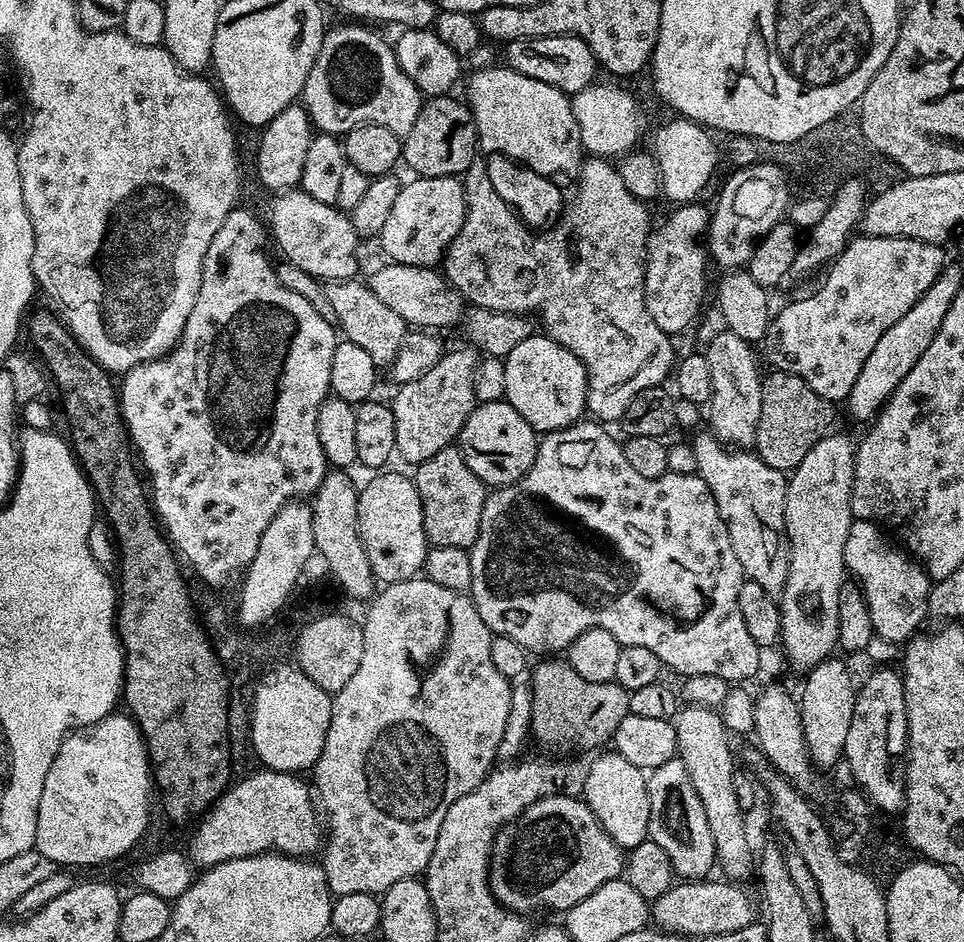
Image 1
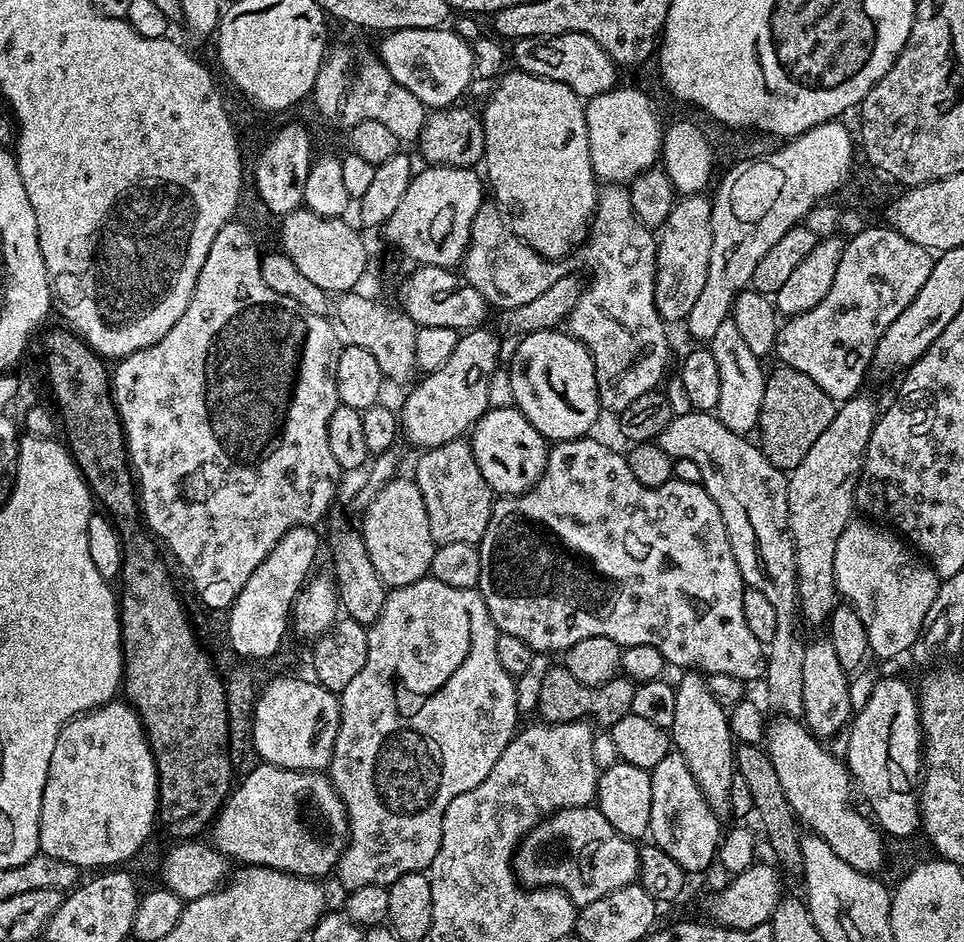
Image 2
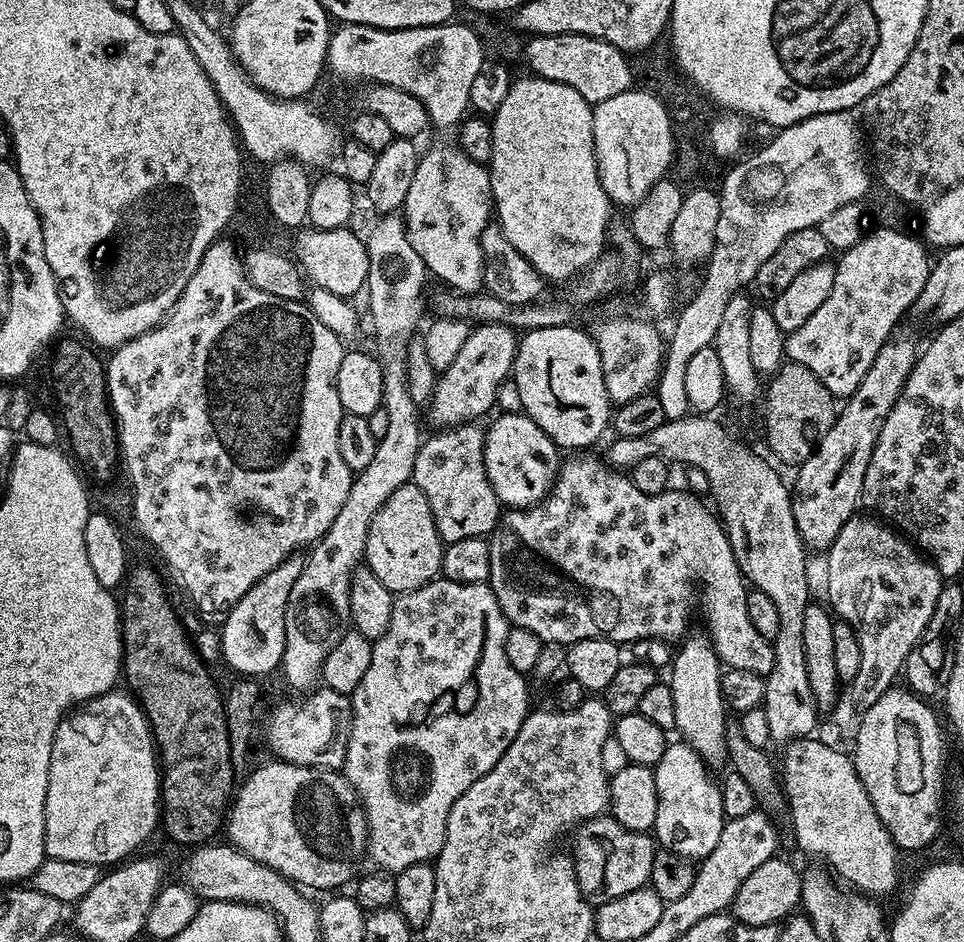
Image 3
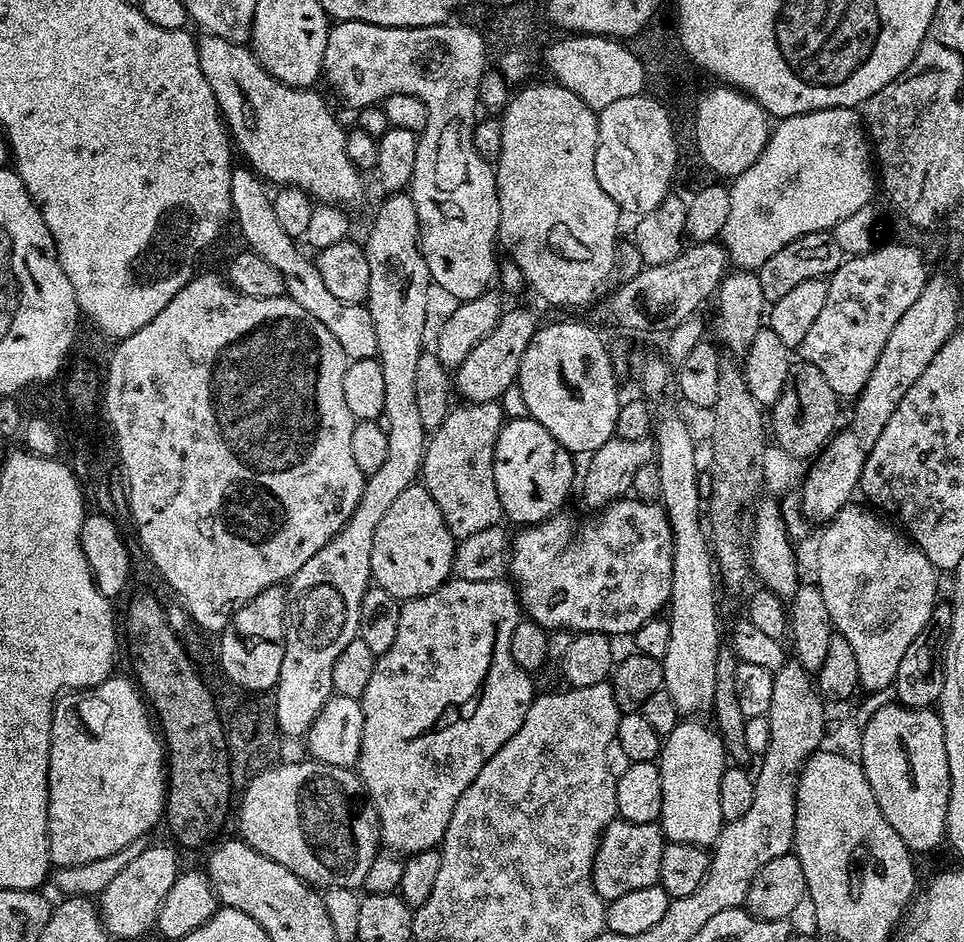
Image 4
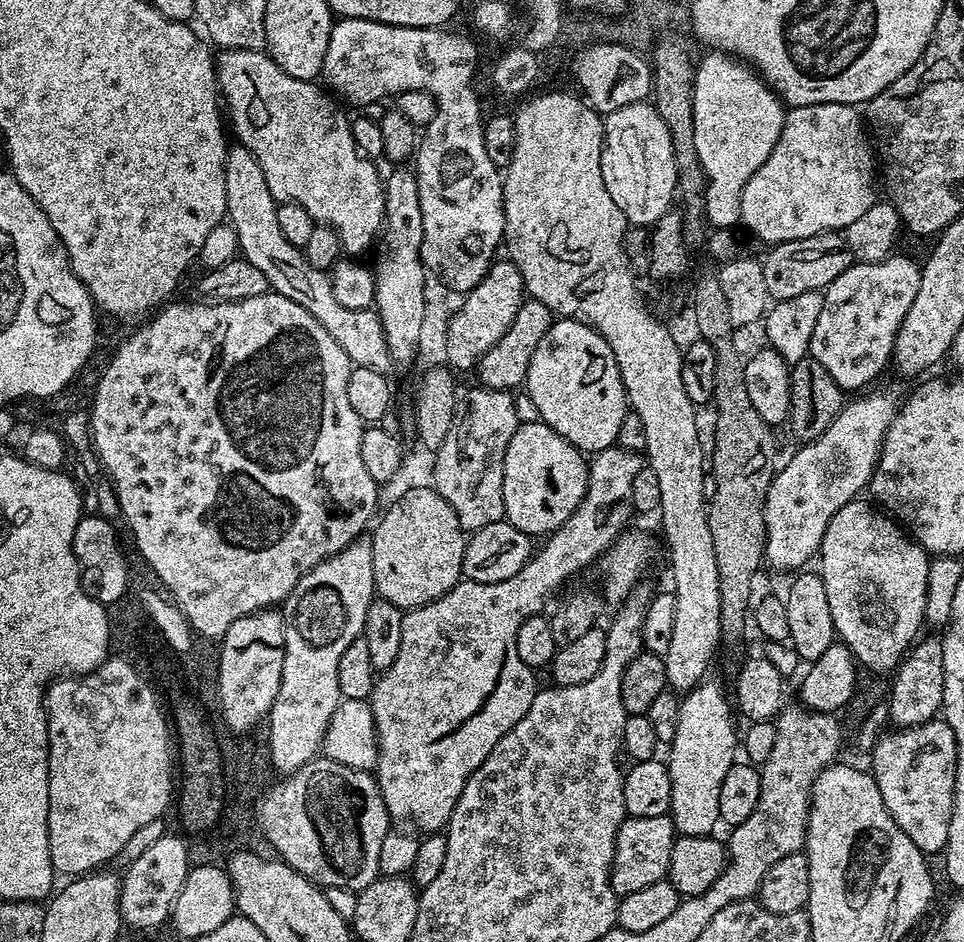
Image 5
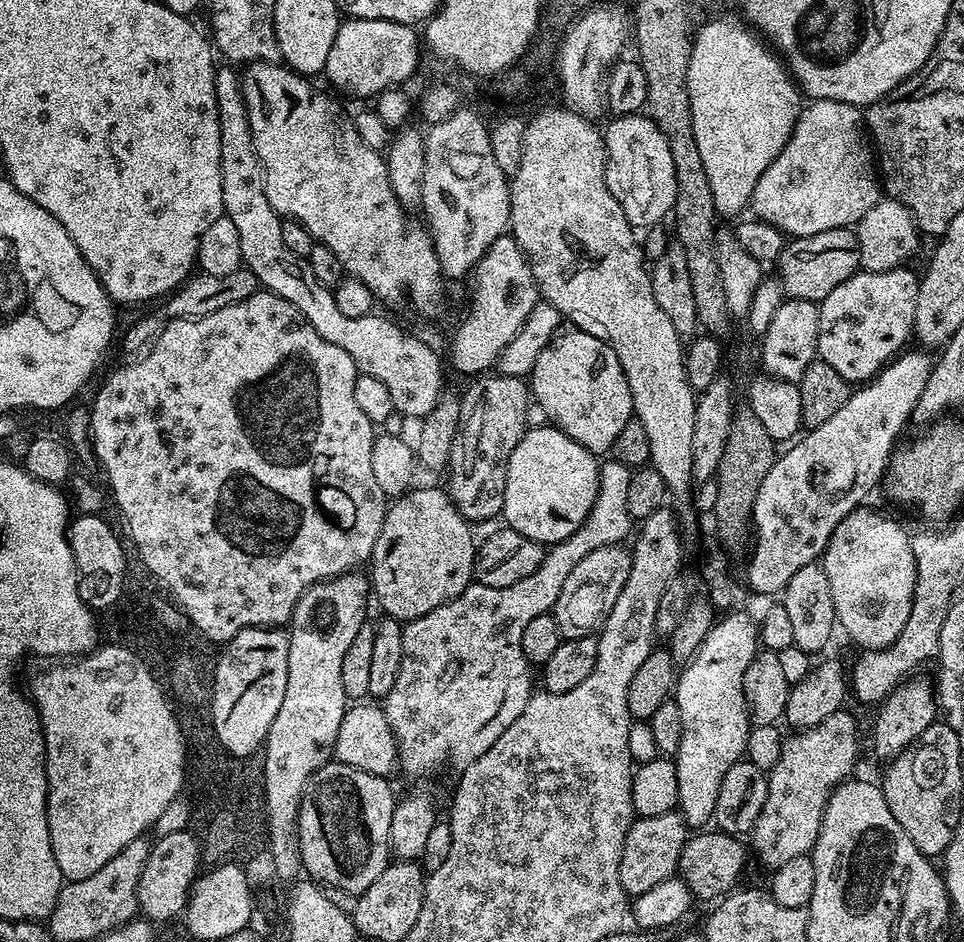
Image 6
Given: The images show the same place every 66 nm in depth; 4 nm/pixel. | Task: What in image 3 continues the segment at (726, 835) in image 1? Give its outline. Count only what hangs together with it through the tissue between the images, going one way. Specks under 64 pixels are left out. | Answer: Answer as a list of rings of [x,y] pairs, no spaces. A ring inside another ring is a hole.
[[[688,634],[679,641],[678,647],[675,649],[670,665],[672,677],[667,677],[666,680],[666,683],[672,687],[674,694],[674,722],[678,732],[684,735],[681,736],[683,743],[689,744],[712,770],[717,770],[716,768],[720,767],[720,769],[723,769],[728,758],[728,751],[726,750],[726,724],[728,720],[727,717],[724,717],[726,705],[720,689],[721,671],[722,665],[720,659],[716,656],[716,651],[712,649],[711,639],[704,634],[701,634],[701,636]]]

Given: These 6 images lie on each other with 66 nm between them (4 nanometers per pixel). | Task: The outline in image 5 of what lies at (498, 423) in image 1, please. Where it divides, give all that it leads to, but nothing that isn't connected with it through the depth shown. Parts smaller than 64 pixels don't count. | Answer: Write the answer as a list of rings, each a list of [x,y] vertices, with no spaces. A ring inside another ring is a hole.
[[[521,424],[506,446],[502,466],[505,517],[530,538],[544,538],[557,532],[562,522],[578,510],[578,502],[586,494],[588,466],[585,453],[566,442],[550,425]]]

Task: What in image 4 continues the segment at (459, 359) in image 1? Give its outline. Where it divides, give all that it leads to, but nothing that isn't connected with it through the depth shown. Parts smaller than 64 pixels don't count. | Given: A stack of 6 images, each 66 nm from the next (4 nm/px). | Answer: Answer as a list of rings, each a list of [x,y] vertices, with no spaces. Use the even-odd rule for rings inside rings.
[[[516,308],[513,312],[505,311],[500,317],[499,324],[494,330],[466,358],[454,369],[454,388],[460,392],[465,401],[470,404],[478,402],[499,401],[506,394],[506,390],[512,384],[517,383],[520,367],[522,366],[522,354],[526,354],[526,346],[534,338],[538,321],[536,316],[528,308]]]

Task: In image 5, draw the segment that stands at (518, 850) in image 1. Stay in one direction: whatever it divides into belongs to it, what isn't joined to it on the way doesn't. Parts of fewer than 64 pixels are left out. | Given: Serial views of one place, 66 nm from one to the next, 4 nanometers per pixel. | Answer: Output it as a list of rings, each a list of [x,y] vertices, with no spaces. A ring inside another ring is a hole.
[[[671,815],[658,818],[628,816],[622,822],[618,838],[614,842],[614,858],[610,874],[610,882],[617,897],[634,894],[634,890],[646,890],[646,886],[654,886],[654,882],[667,877],[670,850],[674,850],[677,835]]]

